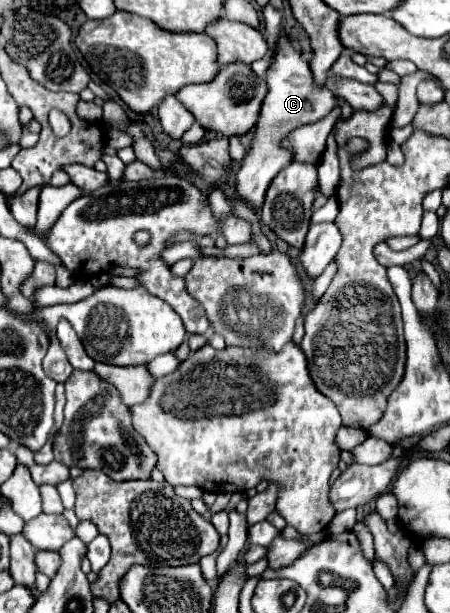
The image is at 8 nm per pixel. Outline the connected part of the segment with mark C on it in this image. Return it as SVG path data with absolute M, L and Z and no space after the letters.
M284 35L284 41L280 41L276 49L272 51L270 67L266 71L266 85L268 85L268 93L262 103L262 111L260 111L258 125L254 129L254 137L248 145L248 153L242 161L242 167L236 173L236 189L240 197L244 197L252 207L260 207L272 179L286 165L294 161L292 151L282 147L282 141L290 135L290 131L322 119L334 107L340 107L345 119L350 118L353 114L352 107L346 101L338 101L333 93L330 93L330 89L314 83L310 63L302 57L302 49L294 47L294 43L286 35Z

